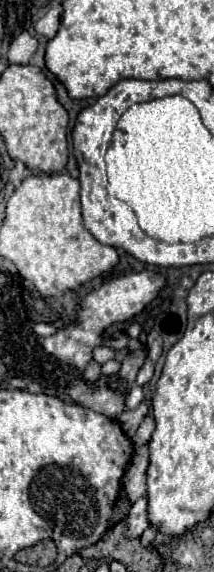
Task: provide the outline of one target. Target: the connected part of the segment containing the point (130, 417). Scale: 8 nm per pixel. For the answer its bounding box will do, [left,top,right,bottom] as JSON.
[119,401,147,437]

